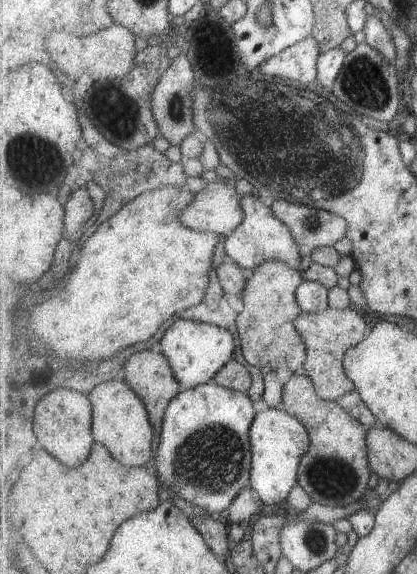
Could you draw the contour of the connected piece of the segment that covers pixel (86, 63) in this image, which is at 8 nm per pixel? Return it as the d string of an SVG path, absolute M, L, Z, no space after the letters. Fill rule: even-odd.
M116 22L110 28L84 38L76 38L68 32L54 30L48 42L48 50L54 62L71 79L82 78L84 74L88 74L94 82L100 79L114 80L125 77L135 67L136 35L129 28Z

